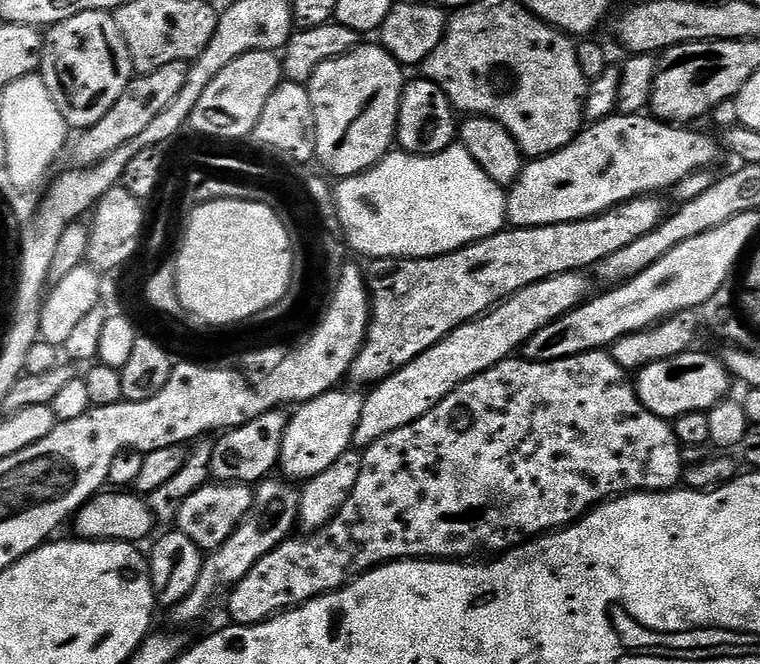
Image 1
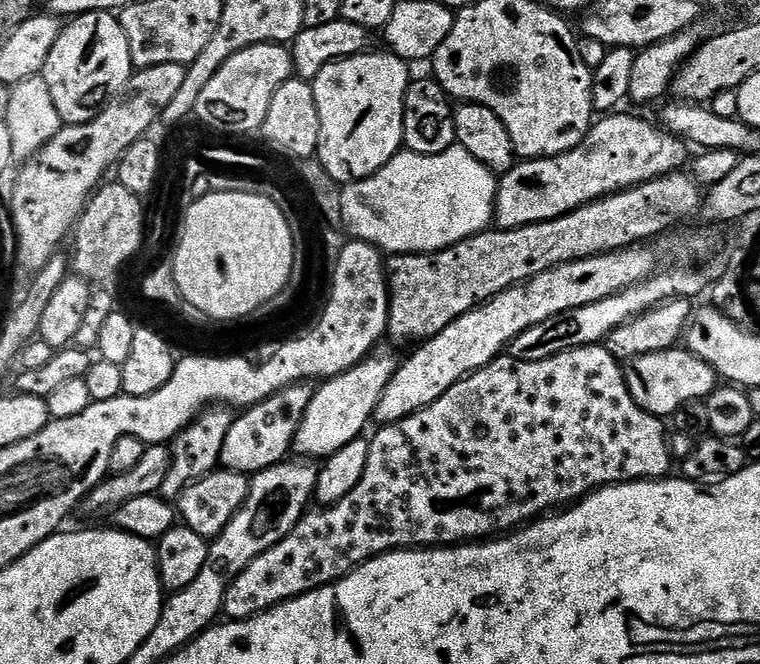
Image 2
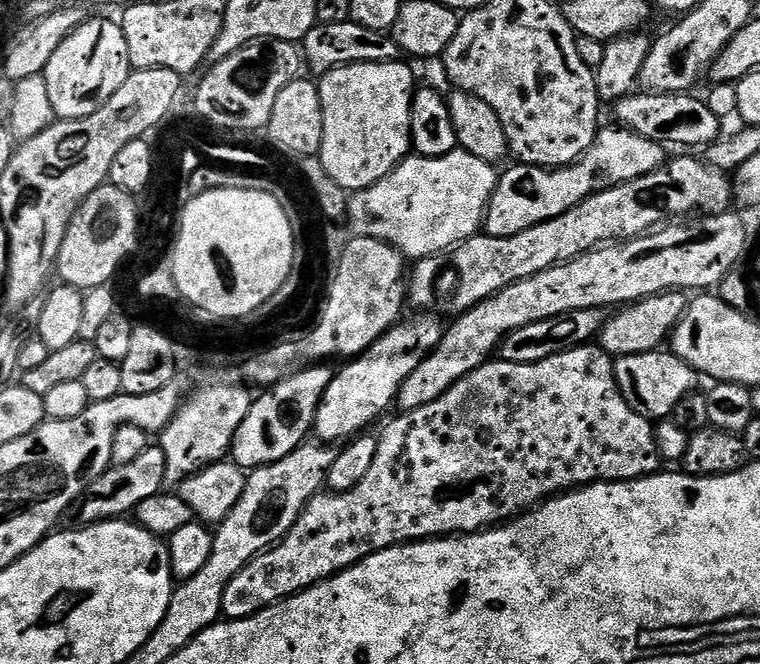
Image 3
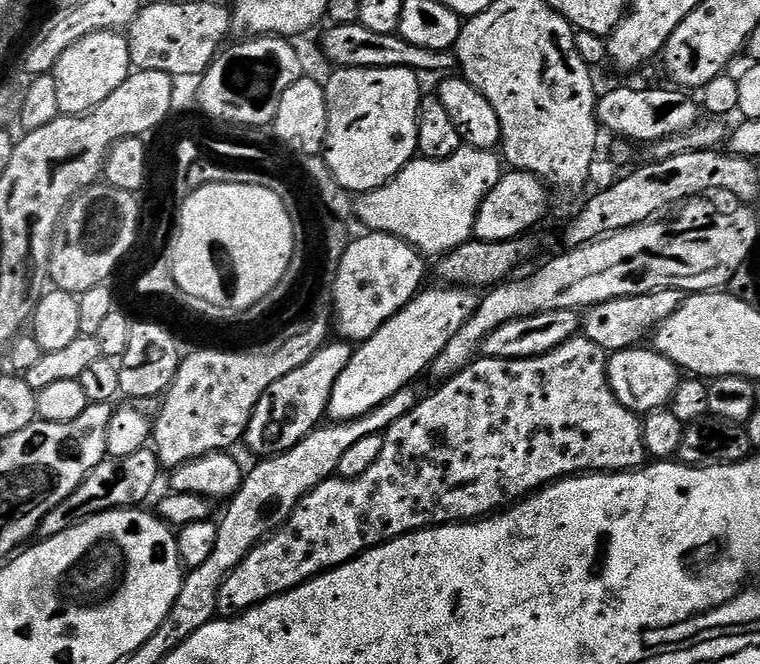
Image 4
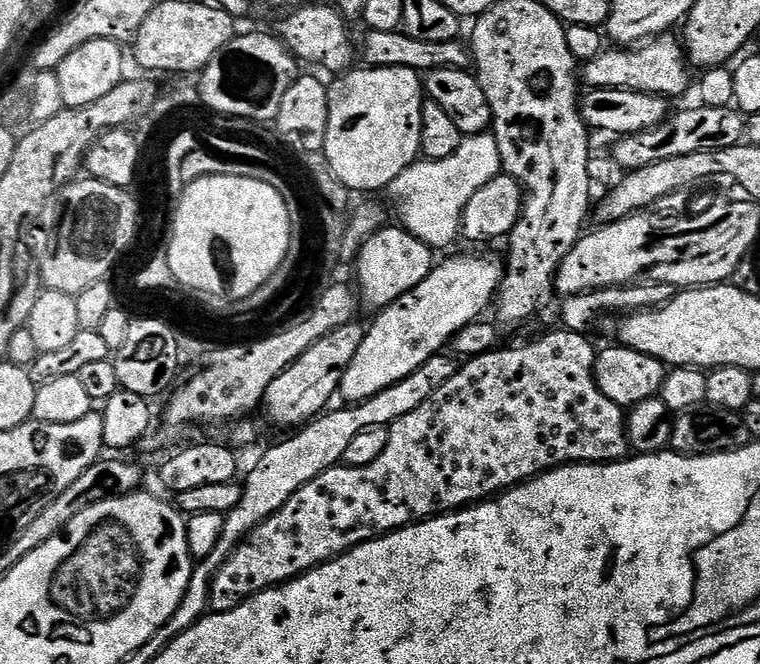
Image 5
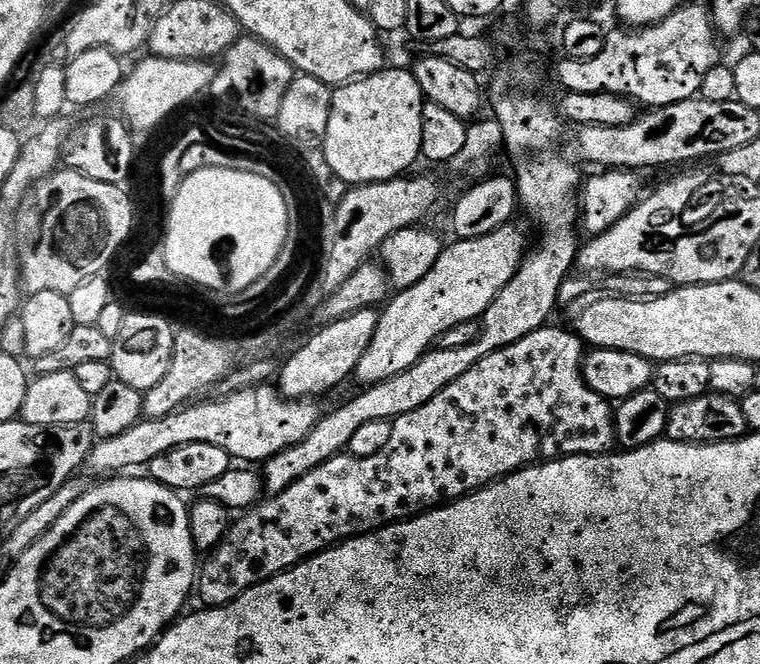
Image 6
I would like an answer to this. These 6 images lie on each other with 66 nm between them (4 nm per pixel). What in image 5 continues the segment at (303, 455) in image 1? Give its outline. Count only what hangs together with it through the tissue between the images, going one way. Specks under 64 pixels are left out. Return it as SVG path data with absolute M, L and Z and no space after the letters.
M452 256L441 264L439 261L432 273L418 282L418 286L414 286L414 290L402 294L402 298L398 298L377 315L380 317L372 325L367 325L362 346L358 346L358 354L354 354L354 362L350 362L340 383L339 399L353 405L374 398L374 394L414 374L414 370L418 370L422 362L441 355L456 337L458 330L462 330L467 324L477 323L487 308L489 311L490 305L497 299L500 284L504 281L504 265L505 261L496 256Z

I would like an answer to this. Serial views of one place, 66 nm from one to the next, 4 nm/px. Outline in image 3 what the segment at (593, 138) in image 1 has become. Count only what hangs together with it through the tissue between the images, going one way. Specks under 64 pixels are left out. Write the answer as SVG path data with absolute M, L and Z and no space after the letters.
M619 126L601 127L597 131L594 142L580 155L579 160L568 164L564 168L539 168L533 164L513 163L508 173L501 175L496 181L496 189L488 203L488 210L484 214L483 231L490 236L513 236L522 234L522 230L530 230L547 220L558 218L566 214L574 206L578 206L587 196L594 195L605 186L630 182L634 178L642 178L642 174L650 174L654 170L665 167L665 145L654 142L642 134L629 128Z

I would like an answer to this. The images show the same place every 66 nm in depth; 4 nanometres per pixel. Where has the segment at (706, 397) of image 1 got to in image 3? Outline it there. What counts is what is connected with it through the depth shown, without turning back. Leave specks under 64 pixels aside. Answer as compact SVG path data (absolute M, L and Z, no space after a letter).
M657 350L646 354L621 356L615 361L618 390L630 406L653 421L660 422L671 417L674 406L682 402L691 392L697 391L698 373L671 350Z

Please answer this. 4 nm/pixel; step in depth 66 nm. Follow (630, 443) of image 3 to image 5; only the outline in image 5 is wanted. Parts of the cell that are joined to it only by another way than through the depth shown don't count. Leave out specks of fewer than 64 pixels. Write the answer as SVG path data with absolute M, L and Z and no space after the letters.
M559 331L550 332L538 340L532 340L529 344L522 345L521 348L501 347L499 350L471 357L457 367L454 378L450 378L450 382L446 382L446 386L442 386L442 390L434 390L434 394L430 394L430 398L426 398L426 402L422 402L422 406L418 406L418 410L410 410L410 414L398 418L390 425L386 450L382 450L382 454L378 454L378 458L374 458L374 462L361 468L337 466L318 474L318 478L306 482L306 486L302 486L302 490L294 493L290 502L286 502L286 506L282 506L282 510L278 510L273 516L266 518L266 522L259 524L247 536L232 551L230 558L218 570L218 574L214 574L210 586L209 609L212 612L234 610L239 604L246 603L251 596L265 592L268 588L277 588L280 584L286 584L290 580L296 580L302 573L308 572L320 564L330 562L343 552L349 552L351 548L356 548L360 544L376 540L379 536L396 531L397 528L405 528L408 524L434 516L443 516L446 512L455 512L478 504L482 500L507 492L509 488L514 488L517 484L524 484L527 480L534 479L535 476L541 476L543 472L551 472L554 468L562 468L566 464L610 464L625 459L630 452L626 412L614 402L610 402L610 398L606 398L606 394L602 394L602 390L598 386L596 381L597 349L592 348L591 342L587 340L589 337L583 332Z

